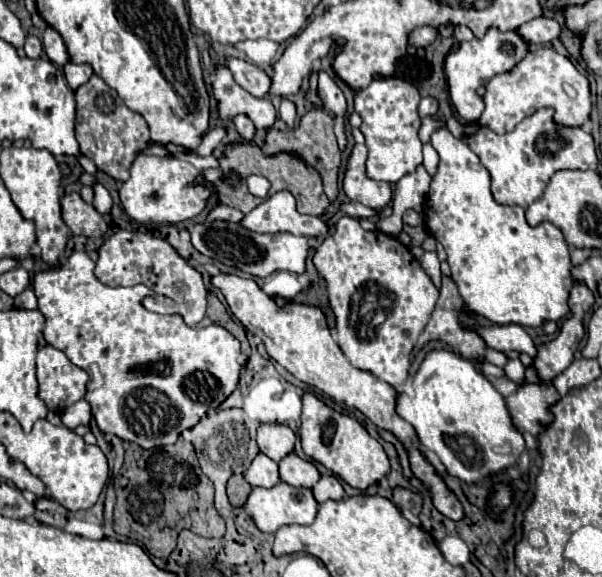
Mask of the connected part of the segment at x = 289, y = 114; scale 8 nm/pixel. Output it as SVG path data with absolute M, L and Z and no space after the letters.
M282 100L280 108L278 108L278 116L286 122L288 130L294 128L294 118L296 118L296 106L290 100Z

